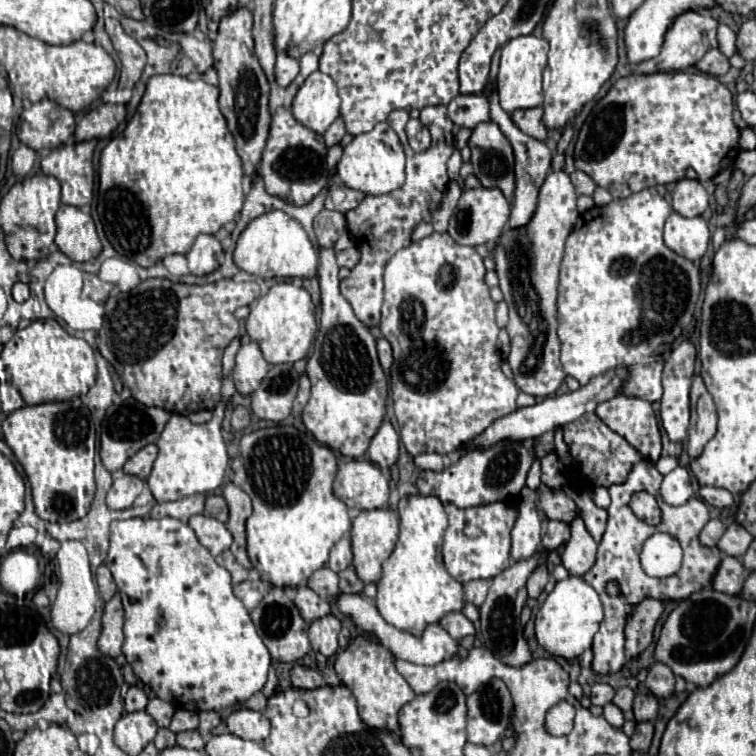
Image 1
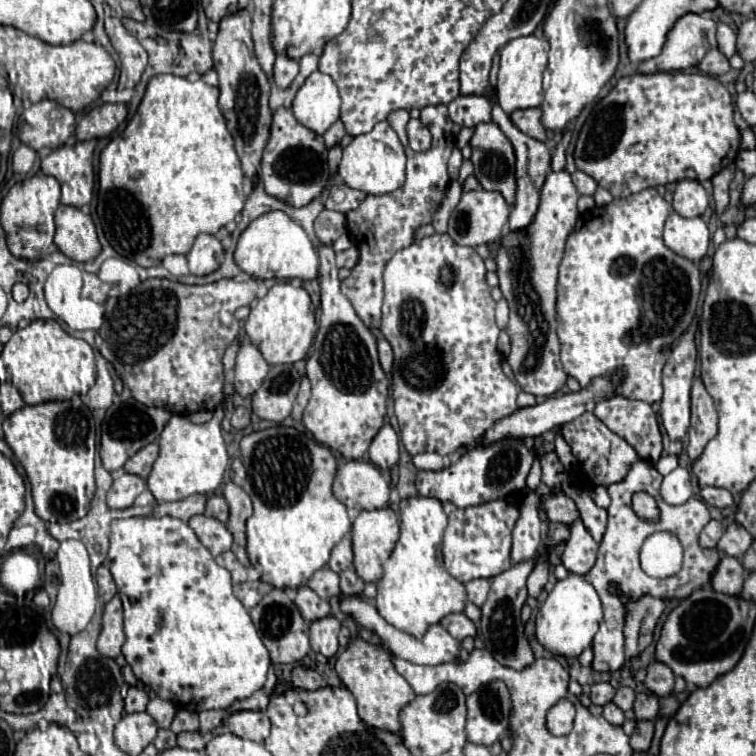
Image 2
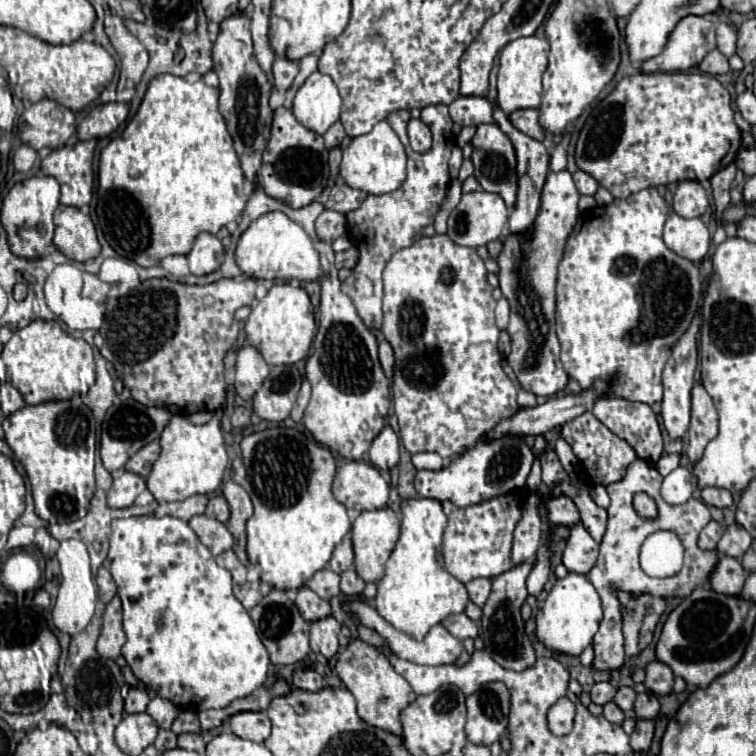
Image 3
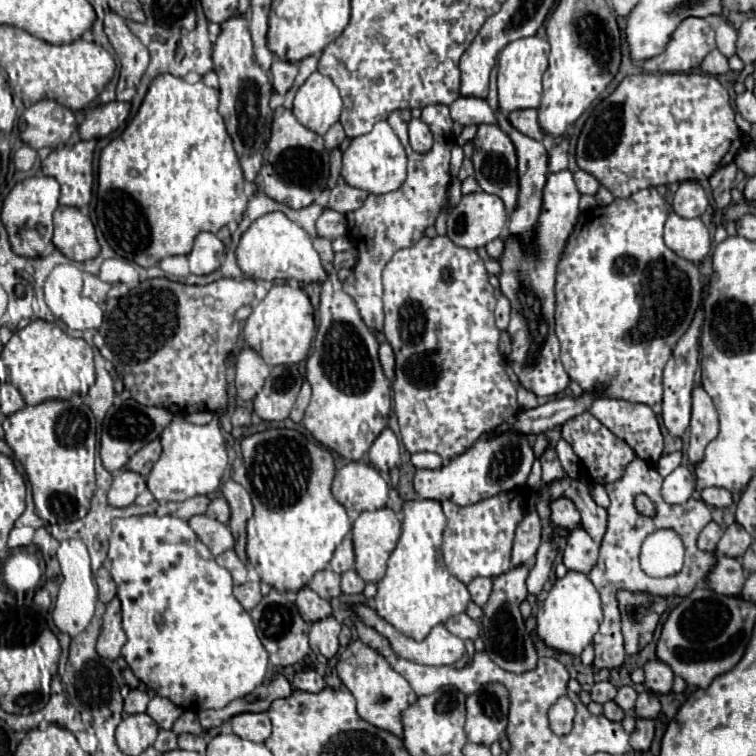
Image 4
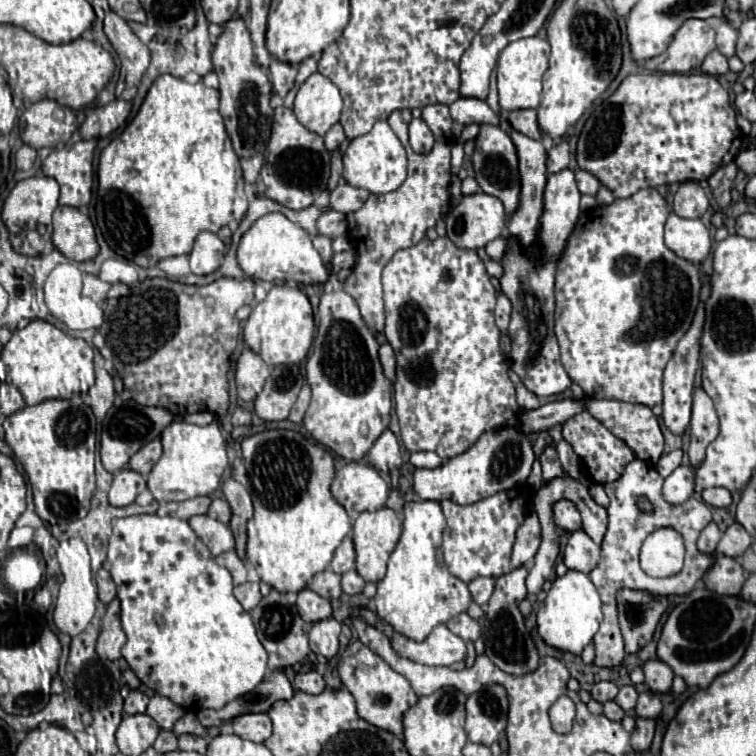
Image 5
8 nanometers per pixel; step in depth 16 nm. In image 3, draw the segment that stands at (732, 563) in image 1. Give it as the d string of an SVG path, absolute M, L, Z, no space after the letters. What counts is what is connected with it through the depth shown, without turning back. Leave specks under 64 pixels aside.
M724 554L718 558L718 564L714 566L708 578L710 588L726 596L738 596L742 592L744 580L746 580L746 574L742 564L736 558L730 558Z

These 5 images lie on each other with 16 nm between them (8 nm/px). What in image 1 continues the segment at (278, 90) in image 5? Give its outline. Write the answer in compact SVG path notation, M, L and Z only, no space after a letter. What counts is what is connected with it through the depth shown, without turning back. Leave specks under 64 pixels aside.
M280 52L276 58L276 68L274 68L276 84L280 88L286 88L298 74L298 60L290 58L286 52Z

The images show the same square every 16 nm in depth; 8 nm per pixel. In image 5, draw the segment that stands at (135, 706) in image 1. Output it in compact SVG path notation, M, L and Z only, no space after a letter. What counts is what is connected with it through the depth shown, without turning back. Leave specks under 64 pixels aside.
M130 690L130 694L124 700L124 714L142 714L146 712L148 706L148 696L140 690Z

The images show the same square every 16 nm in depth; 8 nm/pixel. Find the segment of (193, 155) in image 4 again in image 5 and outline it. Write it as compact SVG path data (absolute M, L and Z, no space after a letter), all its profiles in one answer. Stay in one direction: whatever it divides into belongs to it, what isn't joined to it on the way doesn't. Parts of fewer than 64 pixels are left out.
M164 74L154 80L140 112L124 128L118 140L112 140L98 162L96 222L108 246L128 262L152 268L162 258L190 254L194 238L202 230L218 232L232 220L242 220L248 210L240 160L224 130L218 112L220 94L202 82L188 84L182 78Z

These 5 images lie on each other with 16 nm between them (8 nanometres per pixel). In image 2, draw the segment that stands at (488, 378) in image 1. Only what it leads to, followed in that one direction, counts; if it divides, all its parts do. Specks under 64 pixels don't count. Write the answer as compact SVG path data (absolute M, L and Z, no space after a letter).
M434 234L398 250L384 270L382 334L394 350L392 398L400 424L400 438L410 454L438 452L452 456L476 444L498 420L518 410L518 386L502 372L502 356L496 348L500 328L494 322L496 302L486 282L484 260L474 248L458 246L448 234Z

